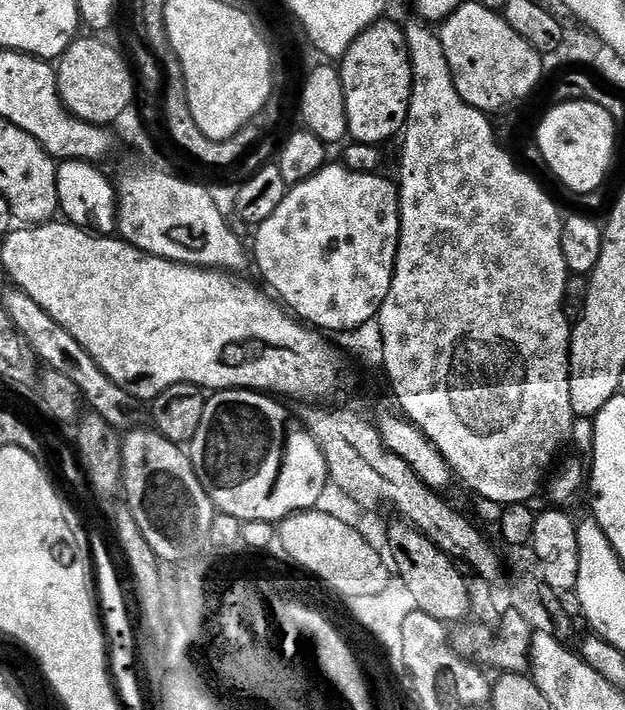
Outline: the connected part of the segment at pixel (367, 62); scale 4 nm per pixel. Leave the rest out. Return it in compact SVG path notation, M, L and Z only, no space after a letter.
M381 18L358 34L338 64L346 98L348 136L358 144L384 146L387 140L395 141L403 133L408 117L412 93L408 47L404 41L403 27L388 19Z

